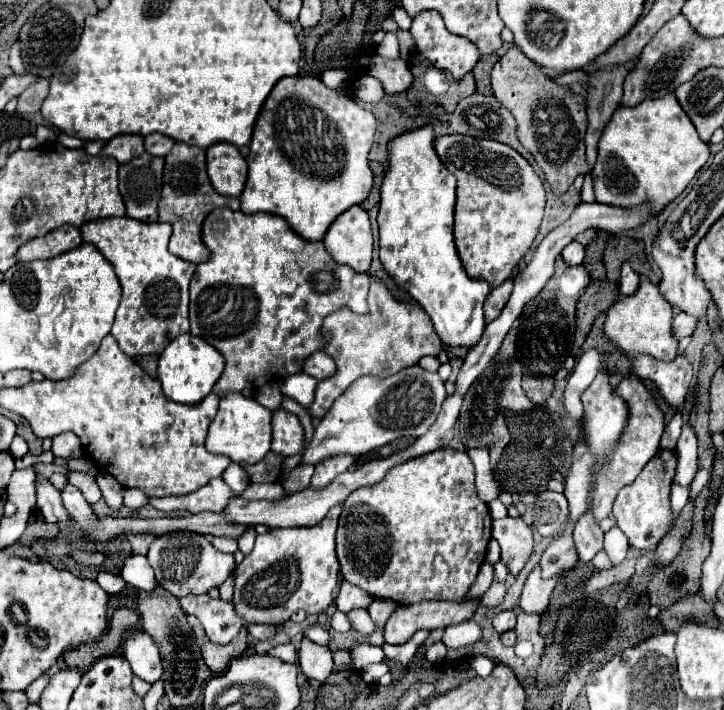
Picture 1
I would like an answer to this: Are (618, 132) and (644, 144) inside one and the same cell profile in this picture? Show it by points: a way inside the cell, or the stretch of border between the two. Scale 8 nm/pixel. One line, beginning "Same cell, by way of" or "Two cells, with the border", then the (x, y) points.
Same cell, by way of (631, 137)

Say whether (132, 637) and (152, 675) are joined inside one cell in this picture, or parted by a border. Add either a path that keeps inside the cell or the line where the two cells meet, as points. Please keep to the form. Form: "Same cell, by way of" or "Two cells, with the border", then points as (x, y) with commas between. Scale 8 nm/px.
Same cell, by way of (151, 675)

